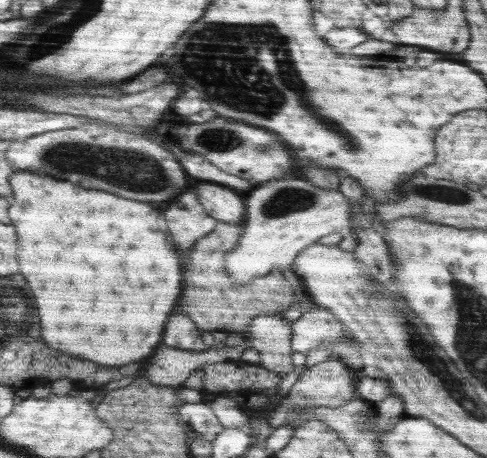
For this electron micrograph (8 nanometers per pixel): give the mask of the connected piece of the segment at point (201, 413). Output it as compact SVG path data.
M209 399L200 403L184 403L178 407L178 414L192 425L196 436L205 441L212 442L224 428L209 406Z

